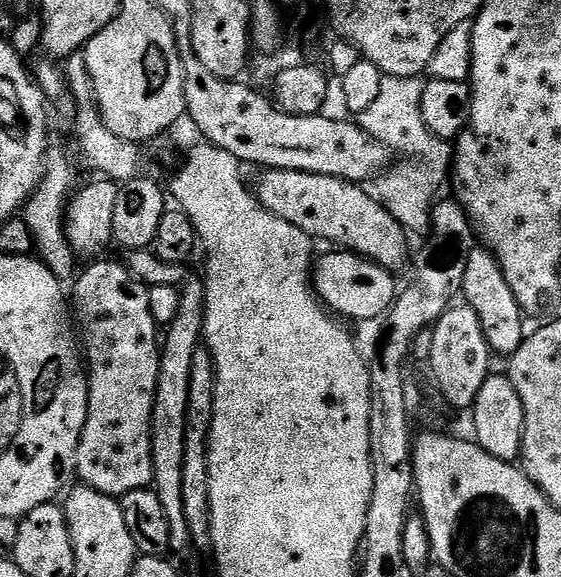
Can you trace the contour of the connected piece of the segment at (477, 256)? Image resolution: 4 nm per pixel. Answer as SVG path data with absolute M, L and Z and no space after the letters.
M473 249L466 263L466 279L462 279L462 301L478 315L478 323L482 323L486 343L493 354L511 355L518 351L526 336L526 315L521 311L518 299L514 299L514 291L510 291L510 283L506 283L498 259L488 249Z

